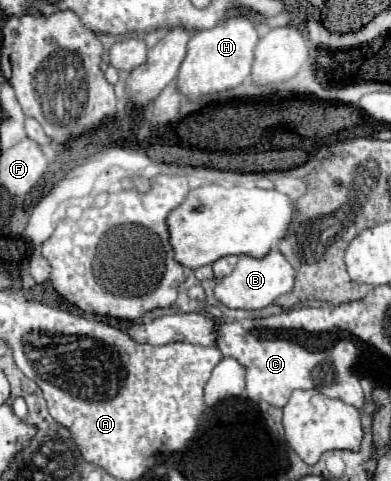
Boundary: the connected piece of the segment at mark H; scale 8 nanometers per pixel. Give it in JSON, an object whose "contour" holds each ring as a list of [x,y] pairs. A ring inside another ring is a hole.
{"contour":[[[234,16],[222,20],[216,28],[194,32],[188,42],[186,58],[182,60],[176,86],[188,100],[198,100],[208,94],[218,94],[236,88],[250,74],[250,64],[254,60],[254,48],[258,44],[256,26],[244,18]]]}

